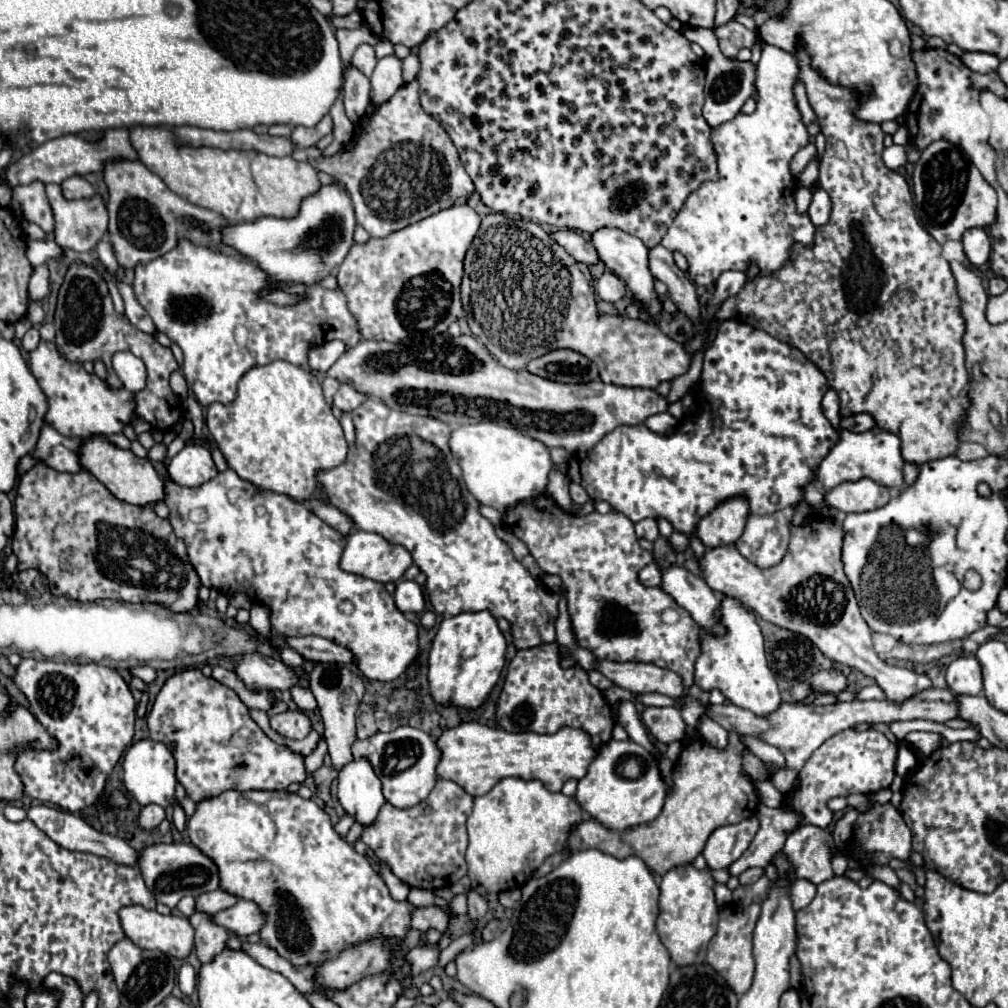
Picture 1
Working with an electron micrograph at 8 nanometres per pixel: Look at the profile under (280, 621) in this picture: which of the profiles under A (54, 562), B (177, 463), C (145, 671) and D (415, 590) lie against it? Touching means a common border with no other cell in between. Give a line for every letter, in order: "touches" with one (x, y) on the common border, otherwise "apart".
A: touches (185, 549)
B: touches (193, 486)
C: apart
D: touches (396, 605)

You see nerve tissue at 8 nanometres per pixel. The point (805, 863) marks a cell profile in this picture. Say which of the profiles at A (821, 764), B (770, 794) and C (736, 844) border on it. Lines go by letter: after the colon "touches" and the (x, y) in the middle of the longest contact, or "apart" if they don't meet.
A: touches (815, 826)
B: apart
C: apart

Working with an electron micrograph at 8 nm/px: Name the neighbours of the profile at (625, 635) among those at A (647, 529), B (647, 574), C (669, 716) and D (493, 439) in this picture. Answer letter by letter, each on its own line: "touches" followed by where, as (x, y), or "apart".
A: touches (635, 532)
B: touches (643, 583)
C: apart
D: touches (523, 501)

